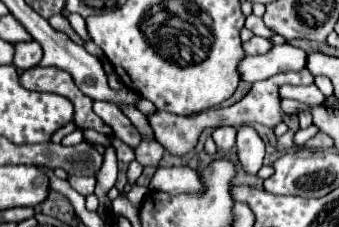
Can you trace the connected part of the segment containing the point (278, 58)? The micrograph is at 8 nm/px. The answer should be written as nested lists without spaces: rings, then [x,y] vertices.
[[[282,44],[282,46],[274,46],[268,54],[262,56],[244,56],[238,62],[238,74],[240,80],[254,84],[258,80],[272,78],[280,72],[302,70],[304,58],[306,58],[304,50],[294,48],[290,44]]]

